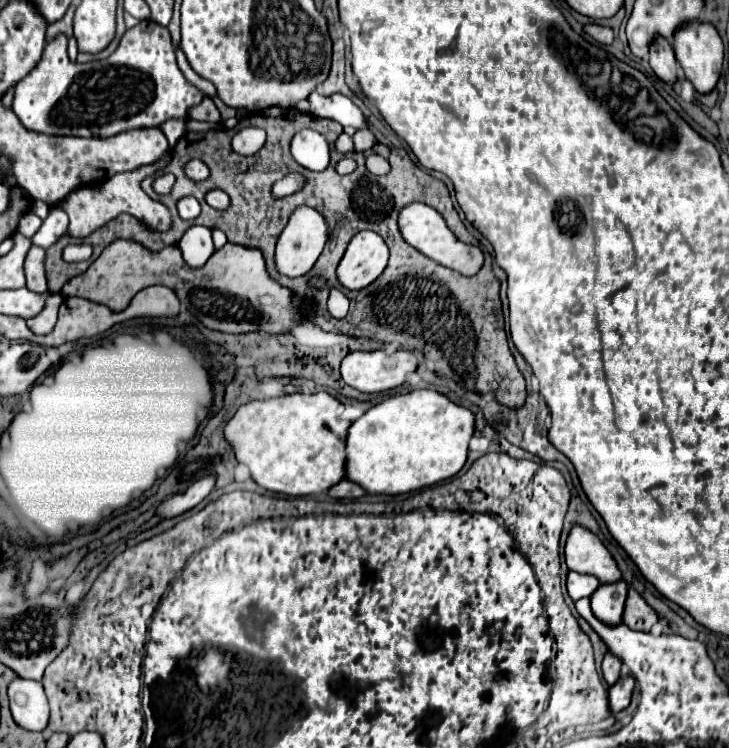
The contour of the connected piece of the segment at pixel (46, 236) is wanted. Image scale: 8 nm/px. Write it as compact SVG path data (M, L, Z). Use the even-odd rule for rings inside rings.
M50 209L50 215L44 219L44 223L42 223L42 227L34 233L34 237L30 239L32 241L32 245L40 245L40 247L50 247L54 241L58 241L58 237L62 237L62 235L66 235L66 217L64 217L66 213L64 211L60 211L60 209Z

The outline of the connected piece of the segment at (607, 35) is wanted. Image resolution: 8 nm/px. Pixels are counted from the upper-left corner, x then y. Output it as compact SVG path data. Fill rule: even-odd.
M586 25L584 27L586 33L590 33L596 41L604 43L604 45L610 45L612 39L614 39L614 31L610 27L602 27L602 25Z

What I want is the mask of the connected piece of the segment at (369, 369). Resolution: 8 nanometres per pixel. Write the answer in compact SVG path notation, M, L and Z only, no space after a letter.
M400 349L392 355L388 355L386 351L372 351L372 353L354 351L344 357L340 373L342 373L342 379L346 385L350 385L362 393L380 393L380 391L388 391L388 389L402 385L406 375L414 369L416 369L416 357L410 351Z

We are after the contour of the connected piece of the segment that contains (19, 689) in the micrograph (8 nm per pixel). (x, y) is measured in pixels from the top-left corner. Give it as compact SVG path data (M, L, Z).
M16 679L8 687L10 711L14 721L26 731L44 731L48 727L48 701L42 683Z

